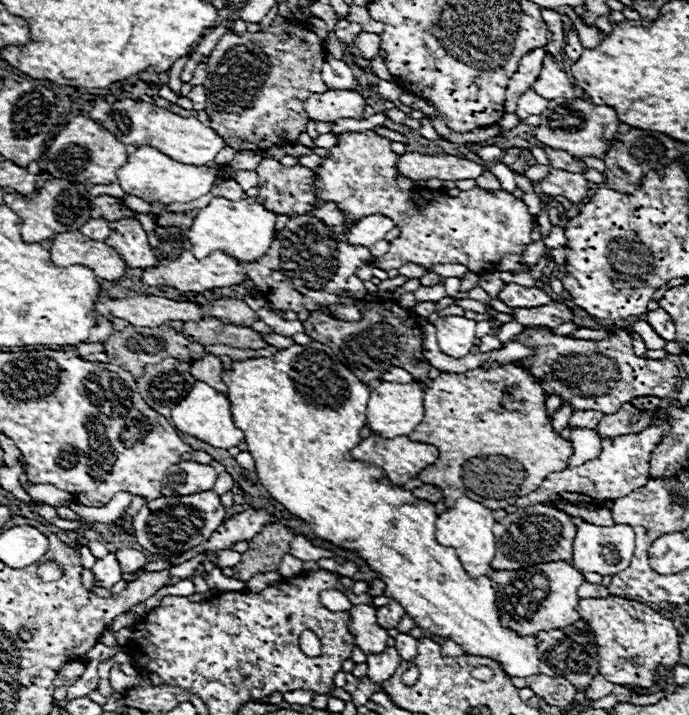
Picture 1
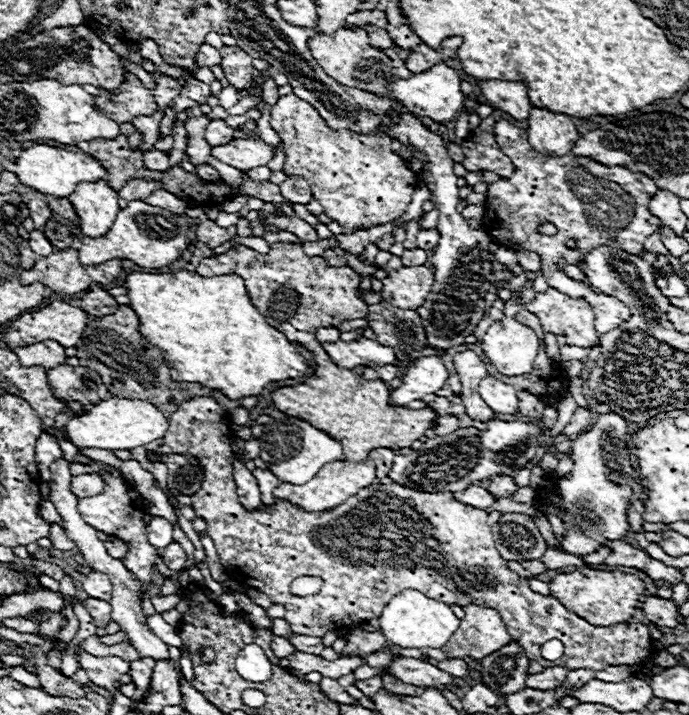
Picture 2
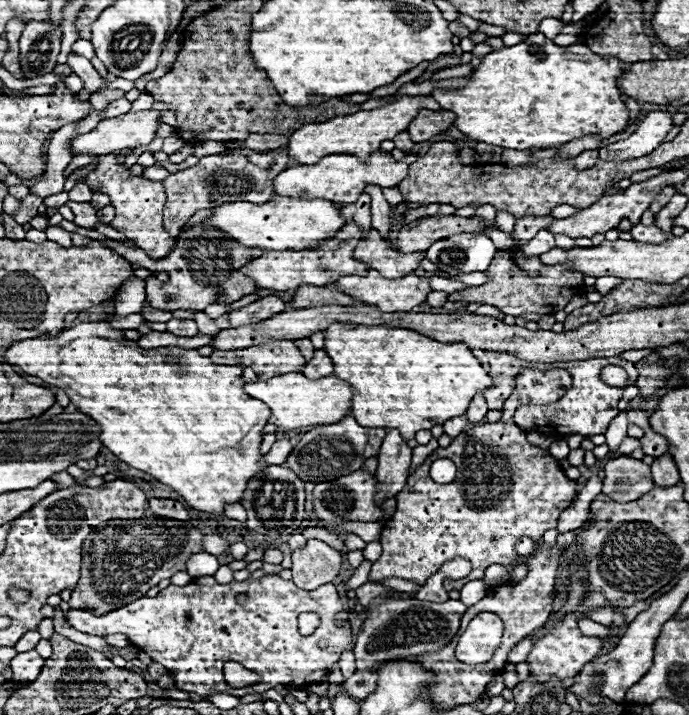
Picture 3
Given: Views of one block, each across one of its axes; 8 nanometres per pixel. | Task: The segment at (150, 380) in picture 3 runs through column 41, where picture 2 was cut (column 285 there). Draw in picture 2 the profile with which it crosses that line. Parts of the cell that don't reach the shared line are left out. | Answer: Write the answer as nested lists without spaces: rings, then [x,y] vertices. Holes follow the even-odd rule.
[[[176,270],[170,274],[132,272],[124,278],[122,286],[128,290],[126,296],[130,298],[130,308],[138,314],[140,336],[162,350],[162,356],[172,366],[172,378],[178,382],[198,382],[212,390],[218,388],[228,398],[238,400],[244,396],[260,394],[262,388],[266,388],[270,382],[284,378],[302,380],[302,376],[310,374],[310,368],[294,350],[292,342],[288,342],[282,332],[266,324],[264,316],[252,306],[244,280],[236,274],[204,278],[188,270]]]

